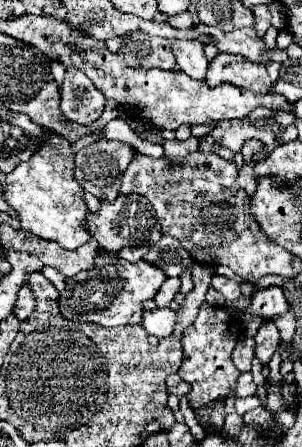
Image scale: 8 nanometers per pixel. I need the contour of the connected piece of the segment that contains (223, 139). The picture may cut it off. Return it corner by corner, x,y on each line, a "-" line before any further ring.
236,118
236,120
222,120
216,126
216,130
202,136
200,150
214,152
214,142
220,142
220,144
228,146
232,152
238,152
242,148
242,144
250,139
260,140
266,146
268,156
276,148
275,135
270,130
270,122
260,128
254,128
250,118

